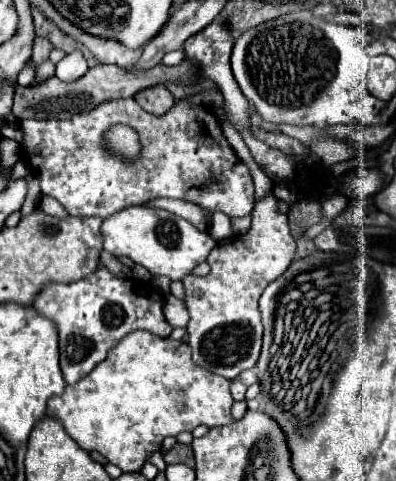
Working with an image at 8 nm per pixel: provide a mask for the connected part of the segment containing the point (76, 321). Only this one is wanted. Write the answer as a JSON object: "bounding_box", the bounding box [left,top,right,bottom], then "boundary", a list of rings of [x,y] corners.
{"bounding_box":[34,267,172,385],"boundary":[[[98,267],[92,275],[70,285],[46,285],[34,301],[34,309],[56,323],[60,341],[60,369],[64,381],[74,385],[88,375],[100,361],[106,359],[108,351],[116,347],[128,333],[144,329],[158,337],[168,337],[172,327],[166,323],[162,313],[162,297],[146,281],[118,279],[104,267]]]}

